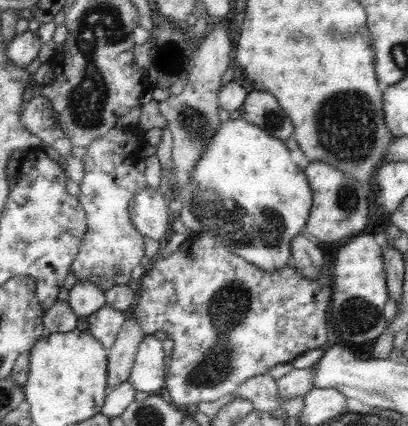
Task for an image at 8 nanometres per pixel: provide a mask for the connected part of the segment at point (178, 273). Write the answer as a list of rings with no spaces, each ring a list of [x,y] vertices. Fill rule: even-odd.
[[[194,232],[170,256],[158,257],[141,273],[137,301],[128,315],[140,323],[144,334],[166,332],[167,338],[174,341],[166,393],[174,404],[189,410],[199,402],[220,400],[233,394],[248,378],[267,374],[277,364],[290,363],[326,342],[326,308],[330,306],[333,278],[325,264],[318,280],[310,280],[290,266],[268,272],[236,256],[206,232]]]

